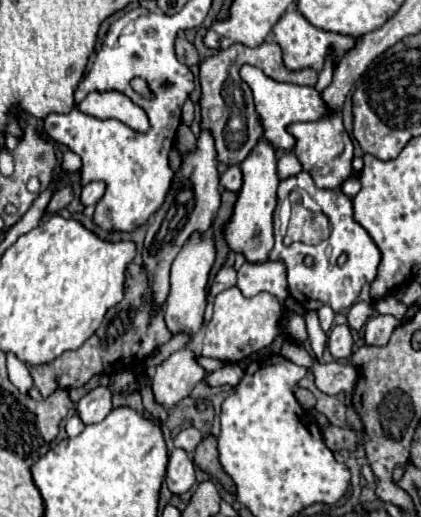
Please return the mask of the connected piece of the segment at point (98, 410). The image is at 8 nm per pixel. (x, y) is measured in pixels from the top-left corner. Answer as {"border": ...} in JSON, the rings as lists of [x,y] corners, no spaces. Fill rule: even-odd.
{"border":[[[100,386],[92,392],[88,392],[78,404],[76,404],[76,414],[80,416],[80,420],[88,426],[88,424],[96,424],[100,420],[104,420],[112,410],[112,394],[108,392],[108,388]]]}

